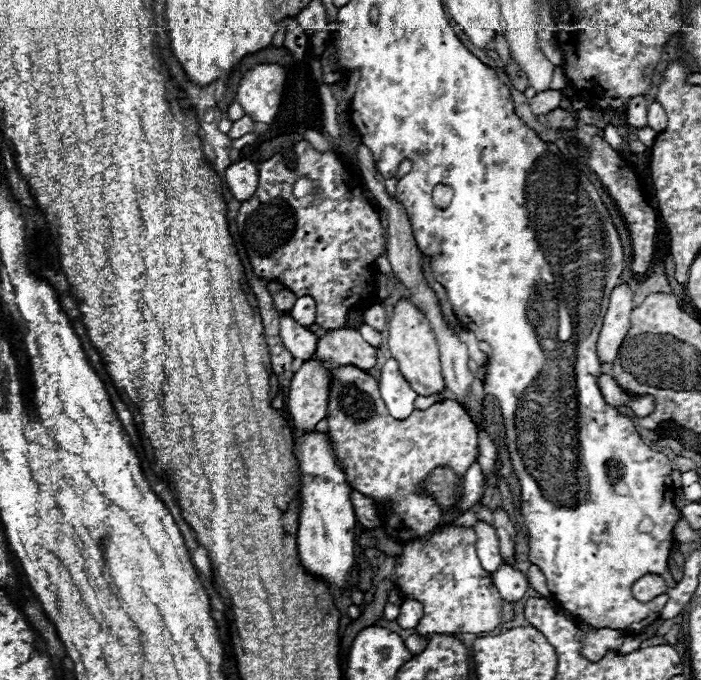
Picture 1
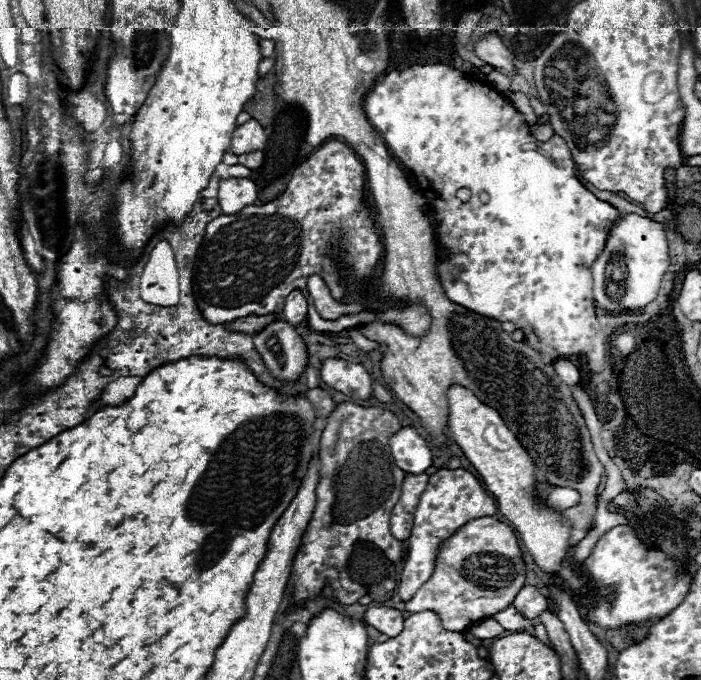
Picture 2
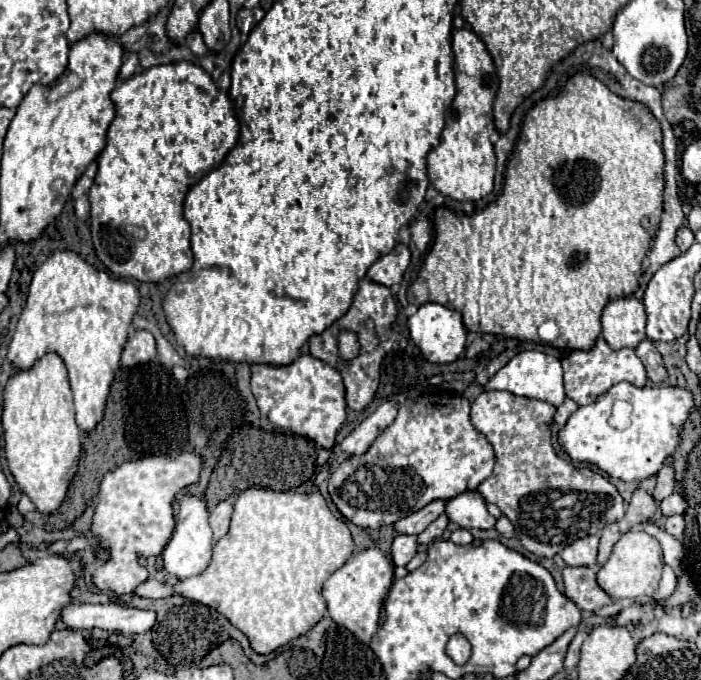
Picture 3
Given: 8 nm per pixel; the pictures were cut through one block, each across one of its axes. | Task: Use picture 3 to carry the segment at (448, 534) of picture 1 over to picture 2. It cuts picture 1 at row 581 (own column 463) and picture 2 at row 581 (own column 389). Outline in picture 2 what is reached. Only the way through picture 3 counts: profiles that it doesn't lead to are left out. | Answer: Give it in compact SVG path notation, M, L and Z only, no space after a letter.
M478 518L464 524L448 542L442 544L432 578L418 588L412 600L406 602L406 610L414 614L422 610L434 610L440 614L442 626L446 630L462 632L474 622L508 608L516 598L516 592L520 592L524 586L524 578L526 564L514 530L500 520Z

